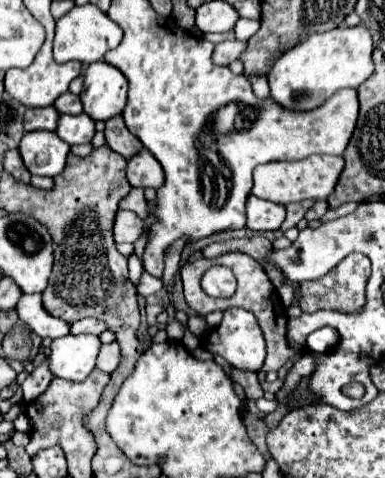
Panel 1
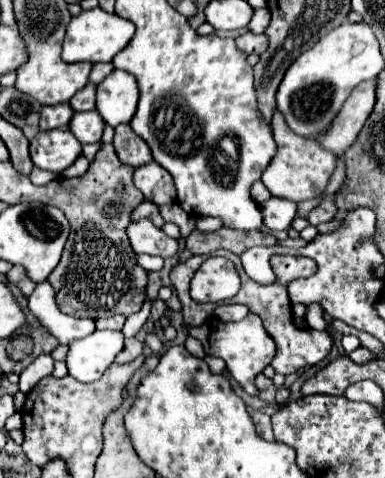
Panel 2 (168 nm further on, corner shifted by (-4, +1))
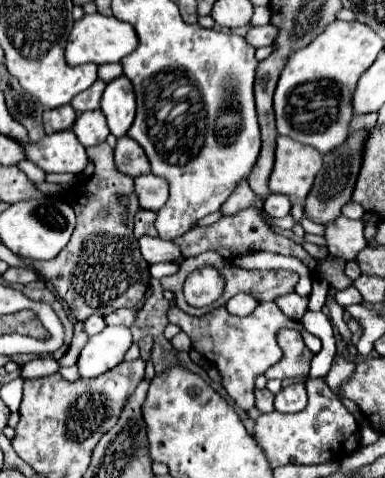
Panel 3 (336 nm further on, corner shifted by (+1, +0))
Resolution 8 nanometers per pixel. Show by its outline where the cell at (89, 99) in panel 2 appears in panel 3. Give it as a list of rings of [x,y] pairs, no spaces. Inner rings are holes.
[[[95,81],[87,91],[79,93],[71,105],[77,113],[83,113],[83,111],[93,111],[93,109],[99,109],[99,101],[101,101],[101,95],[103,95],[103,89],[105,89],[105,83],[103,81]]]

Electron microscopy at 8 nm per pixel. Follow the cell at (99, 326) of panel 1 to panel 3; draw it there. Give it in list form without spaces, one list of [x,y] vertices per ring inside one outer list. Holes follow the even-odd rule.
[[[119,309],[105,317],[105,325],[125,325],[131,327],[135,321],[135,309]]]

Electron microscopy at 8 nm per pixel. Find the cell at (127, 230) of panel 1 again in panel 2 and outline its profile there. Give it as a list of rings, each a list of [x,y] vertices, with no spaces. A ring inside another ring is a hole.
[[[150,220],[132,222],[128,226],[128,238],[130,238],[136,254],[152,254],[152,256],[170,258],[178,252],[178,242],[174,238],[166,236]]]

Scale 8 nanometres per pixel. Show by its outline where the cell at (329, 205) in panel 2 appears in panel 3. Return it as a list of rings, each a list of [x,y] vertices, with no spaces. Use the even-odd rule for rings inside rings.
[[[359,131],[359,133],[351,135],[335,151],[323,155],[323,167],[321,167],[319,175],[315,177],[313,189],[307,195],[307,203],[305,203],[305,217],[307,219],[311,219],[315,223],[329,223],[341,215],[341,207],[351,199],[353,187],[355,187],[355,179],[357,179],[359,165],[361,165],[363,139],[367,139],[367,131]]]

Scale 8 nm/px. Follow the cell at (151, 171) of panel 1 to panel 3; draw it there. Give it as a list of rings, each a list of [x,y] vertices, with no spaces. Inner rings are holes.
[[[153,173],[139,175],[135,177],[135,193],[143,209],[159,211],[159,207],[163,207],[169,199],[169,183]]]

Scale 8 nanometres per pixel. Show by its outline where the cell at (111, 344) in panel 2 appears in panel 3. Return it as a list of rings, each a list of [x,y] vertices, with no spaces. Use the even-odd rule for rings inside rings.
[[[105,327],[101,333],[89,337],[77,359],[79,377],[95,379],[119,365],[131,341],[131,331],[127,327]]]

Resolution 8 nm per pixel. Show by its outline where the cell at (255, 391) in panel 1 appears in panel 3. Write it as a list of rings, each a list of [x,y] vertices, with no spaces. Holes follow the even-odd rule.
[[[265,387],[265,389],[255,389],[255,407],[261,409],[263,413],[273,411],[273,393]]]

